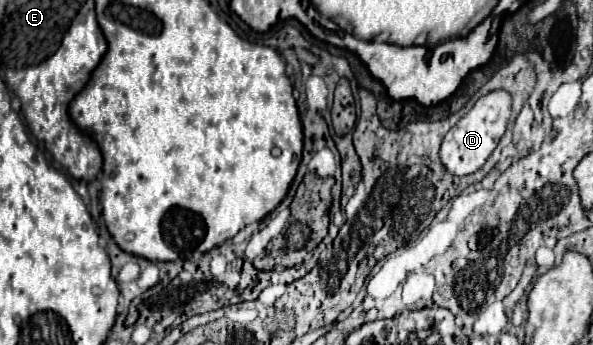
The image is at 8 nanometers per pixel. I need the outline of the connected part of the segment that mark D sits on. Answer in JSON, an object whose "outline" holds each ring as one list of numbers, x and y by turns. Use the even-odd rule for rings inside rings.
{"outline":[[492,90,486,96,482,96,472,106,472,110,448,130,448,134,442,140,440,158,446,170,452,172,454,176,466,176,480,170,488,160,488,156,494,152,502,134,506,132,510,110,512,110,512,98,510,94,506,94,506,90]]}

